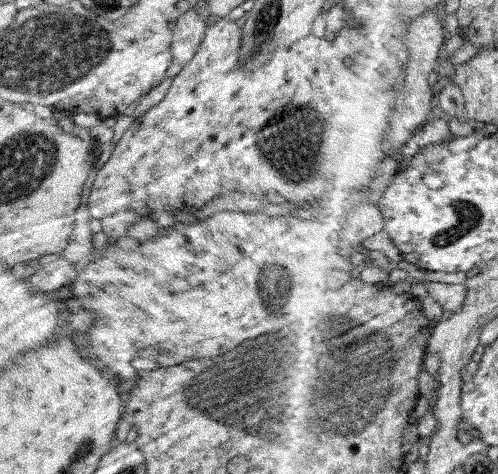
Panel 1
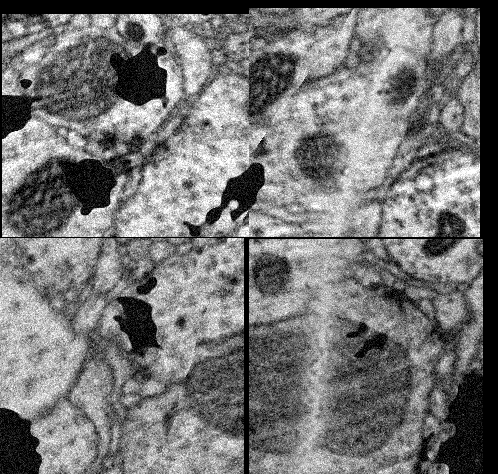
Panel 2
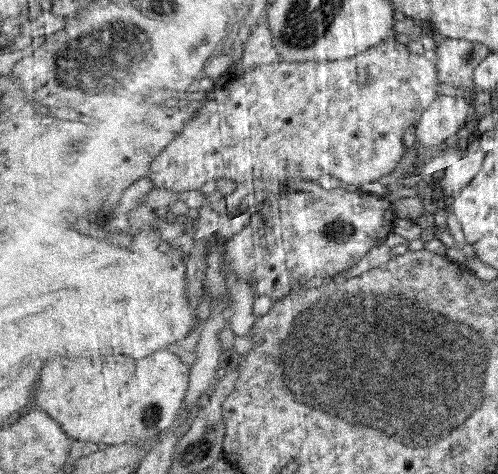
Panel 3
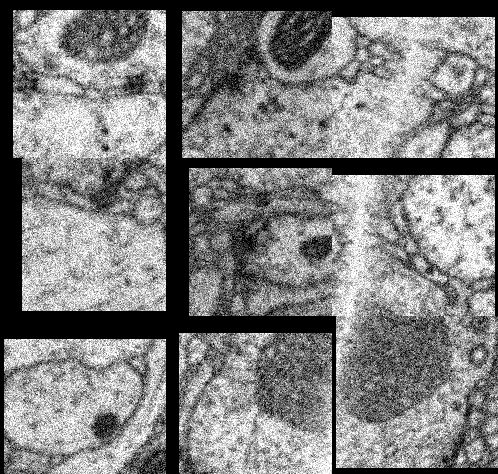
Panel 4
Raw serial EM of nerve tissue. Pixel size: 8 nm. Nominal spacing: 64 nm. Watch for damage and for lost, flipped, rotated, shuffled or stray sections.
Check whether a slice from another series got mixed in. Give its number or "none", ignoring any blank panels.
none

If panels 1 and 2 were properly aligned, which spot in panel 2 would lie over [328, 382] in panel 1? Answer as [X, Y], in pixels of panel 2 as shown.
[340, 395]

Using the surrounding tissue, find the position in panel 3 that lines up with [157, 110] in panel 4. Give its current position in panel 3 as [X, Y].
[164, 115]

